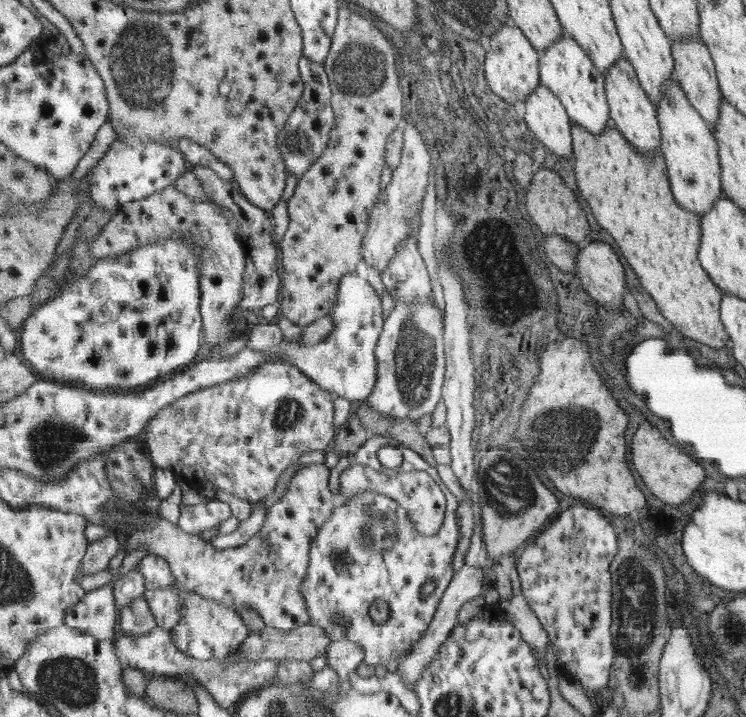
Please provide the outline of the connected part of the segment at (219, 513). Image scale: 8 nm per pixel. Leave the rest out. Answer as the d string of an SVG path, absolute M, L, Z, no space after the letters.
M213 499L207 503L181 505L179 527L191 535L199 535L205 530L217 528L219 524L229 520L232 515L231 505Z

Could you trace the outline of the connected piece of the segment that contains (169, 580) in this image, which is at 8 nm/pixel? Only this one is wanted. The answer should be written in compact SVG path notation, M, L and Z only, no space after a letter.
M153 554L143 556L137 561L135 570L145 576L145 584L149 591L177 587L177 577L170 570L170 565L160 556Z

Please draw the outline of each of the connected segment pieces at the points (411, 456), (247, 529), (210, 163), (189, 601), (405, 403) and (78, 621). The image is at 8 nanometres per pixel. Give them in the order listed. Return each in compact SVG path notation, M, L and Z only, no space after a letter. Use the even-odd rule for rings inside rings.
M369 435L359 450L339 458L339 464L330 469L329 474L329 488L333 494L341 493L342 473L355 464L369 466L388 476L403 471L427 472L441 485L448 500L448 523L443 524L435 535L425 536L417 531L406 508L394 498L377 492L363 492L337 506L311 544L310 570L302 586L310 623L323 628L331 640L346 638L362 645L366 652L365 663L375 667L405 656L405 650L422 638L438 612L439 603L456 574L454 555L459 546L459 502L439 478L437 468L389 435ZM387 445L403 450L403 464L398 468L387 468L379 460L377 452ZM429 580L433 581L435 589L425 597L423 586ZM375 600L383 600L389 607L389 619L383 623L377 624L371 618ZM335 613L345 615L348 626L339 626Z
M256 502L253 505L253 514L251 514L249 520L240 520L239 528L237 528L235 532L225 535L218 533L209 543L213 544L213 548L217 548L217 550L243 546L249 539L253 538L253 536L260 531L266 513L267 510L265 505L262 504L262 502Z
M185 137L177 141L175 147L194 165L202 165L203 167L209 167L215 170L223 180L234 180L234 172L231 170L231 167L219 159L214 152L207 149L205 145Z
M183 591L183 620L179 621L179 626L173 627L172 640L178 645L179 650L188 657L199 660L222 660L223 656L237 651L247 637L253 634L243 618L239 616L237 610L229 607L225 603L207 599L197 593Z
M428 298L413 306L399 300L394 303L377 345L378 382L364 403L375 413L397 422L405 418L417 422L425 414L431 414L442 397L445 380L443 316Z
M115 582L87 592L75 607L71 607L65 622L73 628L81 629L97 639L114 639L117 634L117 600Z

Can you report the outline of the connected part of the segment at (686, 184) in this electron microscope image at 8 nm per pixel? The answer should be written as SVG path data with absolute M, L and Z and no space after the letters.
M676 79L666 84L662 99L654 108L657 109L658 125L661 129L659 152L665 160L666 172L669 174L670 191L678 204L683 204L686 212L701 218L710 212L715 200L723 194L721 161L714 133L687 100Z

